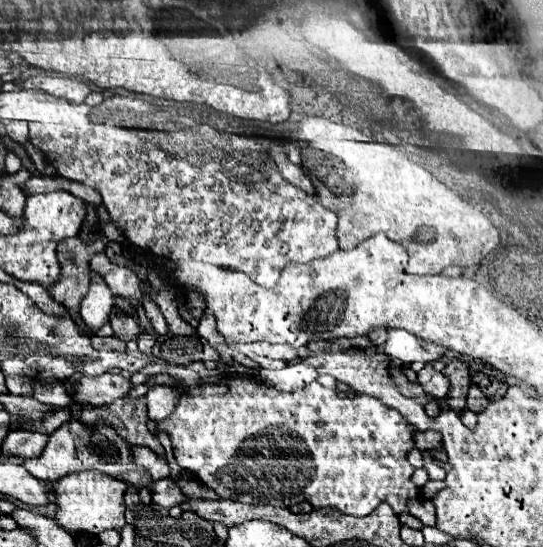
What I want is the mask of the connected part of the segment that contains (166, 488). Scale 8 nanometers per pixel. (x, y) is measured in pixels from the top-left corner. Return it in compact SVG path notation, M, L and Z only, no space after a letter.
M175 475L169 477L169 479L155 481L155 491L153 491L151 497L153 497L153 501L155 501L157 505L161 505L161 507L165 507L165 509L171 509L171 507L175 507L175 505L181 505L181 503L185 503L185 499L187 499L187 497L183 495L183 491L179 489Z

